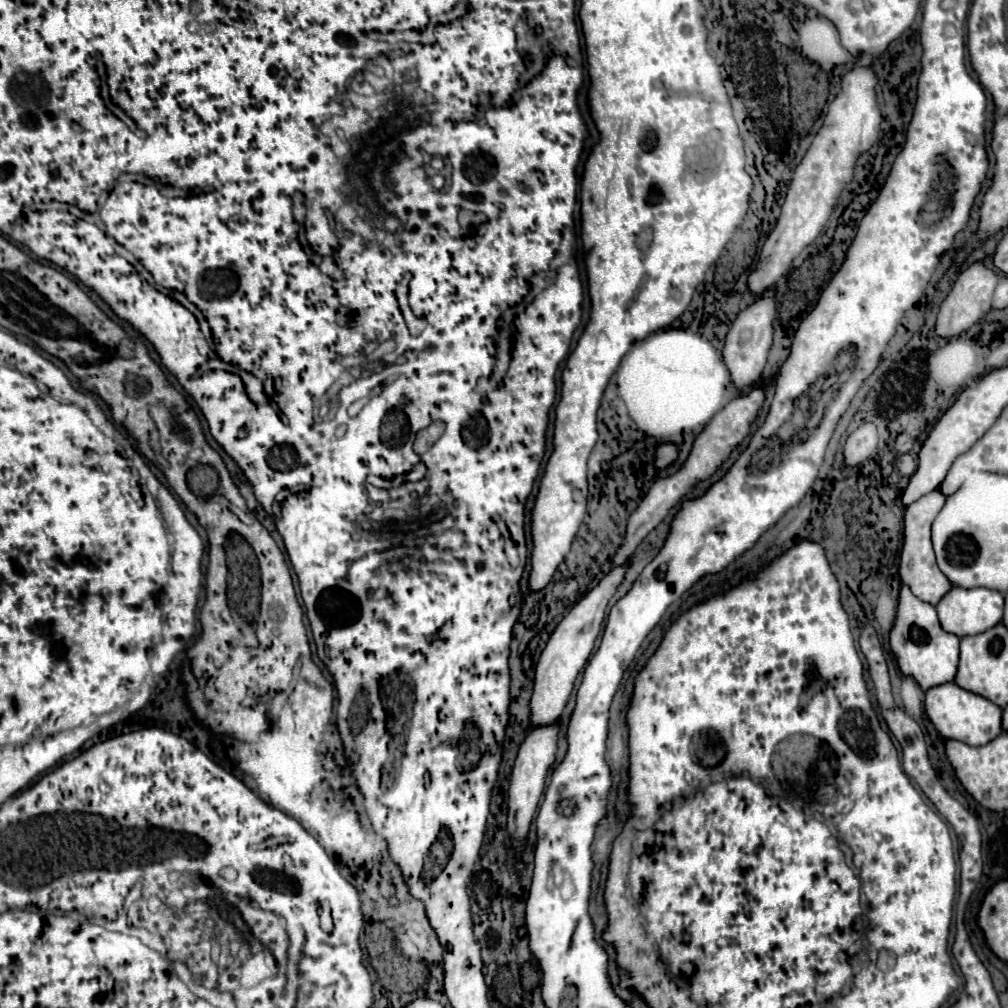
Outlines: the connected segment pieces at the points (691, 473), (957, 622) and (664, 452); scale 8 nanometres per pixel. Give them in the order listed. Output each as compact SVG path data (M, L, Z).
M760 383L758 387L750 389L748 393L742 393L738 395L736 399L732 399L720 413L716 413L710 423L704 427L704 431L694 439L694 445L692 445L692 451L688 455L688 459L684 461L684 465L670 477L664 477L664 479L658 479L648 495L640 501L640 505L636 507L636 511L630 515L630 521L628 521L628 531L626 531L626 541L624 545L618 549L618 553L614 555L614 561L612 565L622 565L628 561L628 557L632 557L634 549L638 547L638 543L670 513L670 509L674 505L678 505L682 501L682 497L700 481L704 479L710 479L718 469L720 465L730 457L730 453L748 437L750 433L750 427L752 423L756 421L760 409L762 409L762 403L766 399L766 389L764 385Z
M952 587L952 591L948 591L948 595L944 595L944 599L936 605L936 611L938 611L944 631L954 633L958 637L978 635L978 633L984 633L986 629L992 629L996 623L1002 621L1004 597L1002 593L994 589L986 589L986 587L978 587L978 589Z
M672 443L658 445L658 449L656 449L656 467L658 469L668 467L670 463L674 463L676 455L678 455L678 447L676 445L672 445Z

